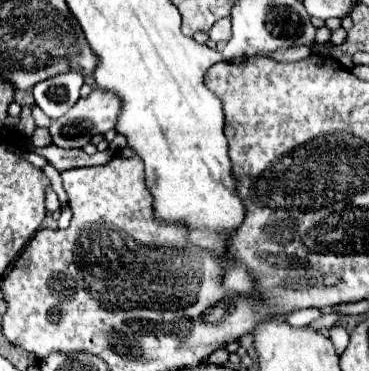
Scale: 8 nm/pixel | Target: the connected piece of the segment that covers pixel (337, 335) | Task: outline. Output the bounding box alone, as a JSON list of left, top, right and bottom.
[330,327,348,355]

